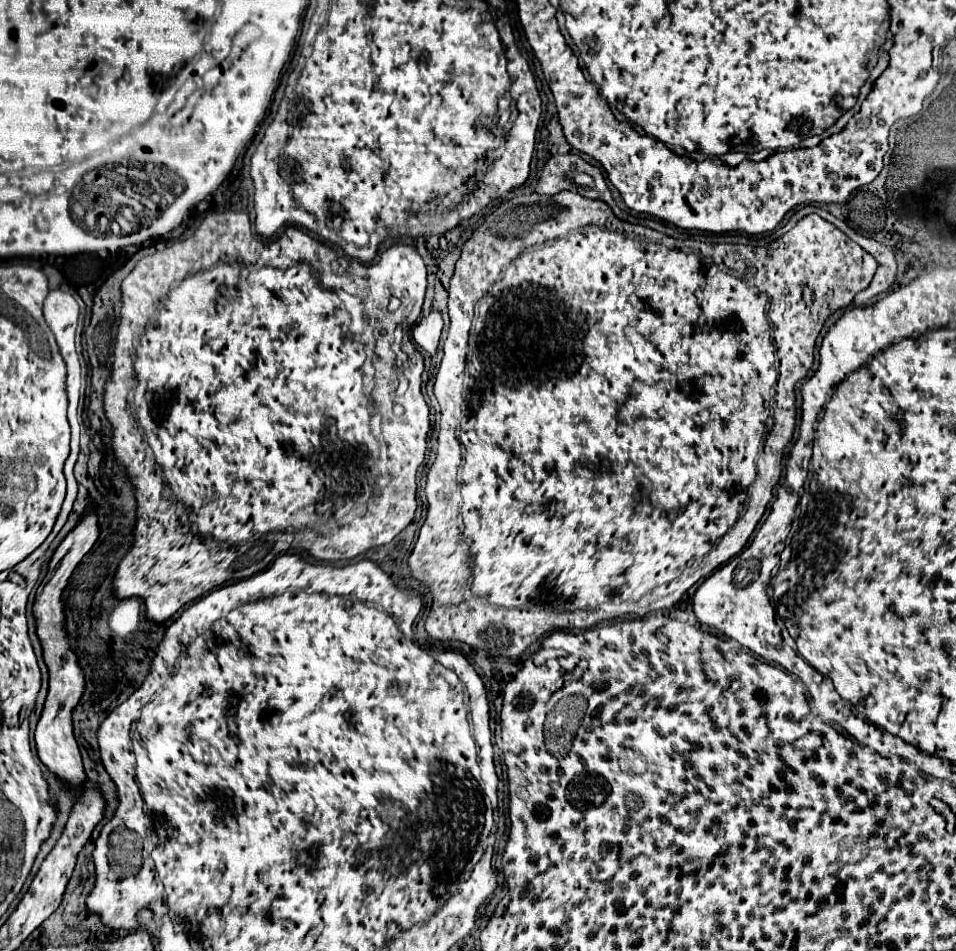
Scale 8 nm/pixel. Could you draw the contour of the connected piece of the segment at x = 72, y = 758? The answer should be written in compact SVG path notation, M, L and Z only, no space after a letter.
M91 507L83 515L81 523L61 541L61 545L53 553L53 559L49 563L49 571L47 571L41 587L37 589L35 603L33 603L33 617L35 617L35 627L37 627L35 633L41 641L43 659L45 659L45 665L49 669L49 693L47 693L47 699L45 699L41 719L39 719L37 729L35 729L37 753L39 753L41 763L45 763L59 779L63 779L71 785L73 793L77 793L77 789L81 787L81 781L85 781L85 771L83 771L79 747L77 747L77 741L73 737L73 717L71 717L73 709L77 707L77 703L79 703L79 699L85 691L85 673L79 665L79 657L71 649L69 633L65 631L65 603L63 603L61 595L63 595L63 589L67 587L69 577L73 575L75 567L79 565L83 555L97 541L97 533L99 533L97 509Z

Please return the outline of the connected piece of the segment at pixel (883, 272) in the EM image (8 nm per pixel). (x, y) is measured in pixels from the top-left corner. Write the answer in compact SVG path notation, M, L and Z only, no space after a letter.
M837 217L827 219L827 221L831 221L837 229L841 229L849 239L853 239L855 243L859 243L859 245L861 245L869 255L873 255L875 261L877 261L877 273L875 273L871 285L867 287L867 291L861 291L861 293L855 295L853 305L855 305L855 307L861 307L861 305L865 305L869 299L873 299L875 295L879 295L879 293L883 293L883 291L889 291L889 289L893 287L893 283L895 283L895 273L897 273L897 259L895 259L893 249L877 243L877 241L871 239L871 237L859 235L855 229L851 229L845 221L841 221L841 219L837 219Z

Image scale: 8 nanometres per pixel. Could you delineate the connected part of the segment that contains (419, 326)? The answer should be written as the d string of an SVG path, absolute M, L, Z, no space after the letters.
M433 309L429 315L421 317L413 327L411 327L411 337L413 341L429 351L431 355L435 355L437 347L439 347L439 337L441 337L441 329L443 329L443 317L437 309Z

